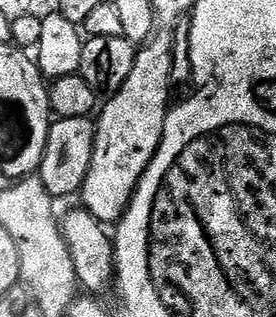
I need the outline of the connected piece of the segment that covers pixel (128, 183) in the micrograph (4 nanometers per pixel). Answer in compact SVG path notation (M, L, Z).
M162 30L155 31L137 49L128 82L124 82L118 93L101 105L102 113L100 108L96 116L92 162L80 193L81 207L97 220L117 222L129 208L136 186L162 141L166 114L172 107L170 75L173 72L174 40Z

